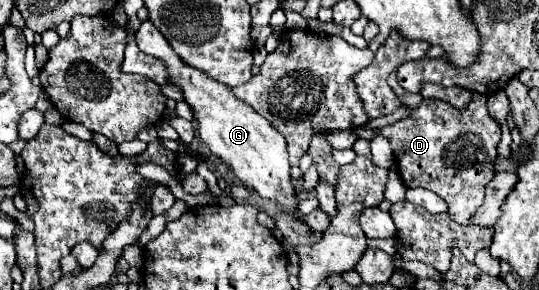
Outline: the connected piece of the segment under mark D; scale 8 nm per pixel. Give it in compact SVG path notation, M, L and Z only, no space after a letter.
M473 94L471 102L467 108L459 110L443 100L423 100L417 108L409 110L409 116L389 124L379 130L383 138L389 140L393 154L397 156L397 168L403 184L407 188L427 188L441 196L449 208L451 208L451 218L459 224L469 224L471 214L483 204L485 200L485 186L493 180L495 170L493 162L497 160L497 144L501 140L501 124L489 116L487 110L487 100L485 96Z

